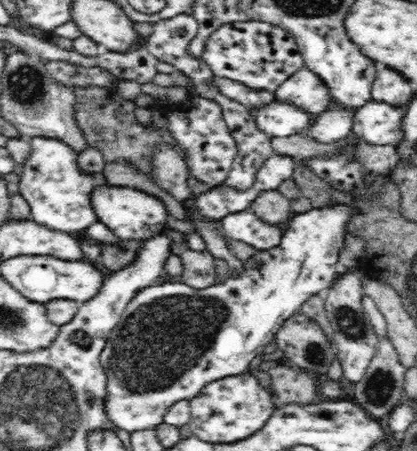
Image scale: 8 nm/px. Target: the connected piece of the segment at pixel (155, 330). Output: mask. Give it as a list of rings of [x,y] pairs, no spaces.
[[[341,203],[340,205],[334,205],[334,207],[320,207],[320,209],[312,207],[298,215],[292,215],[291,219],[286,223],[281,241],[276,247],[268,248],[267,250],[256,250],[256,255],[249,256],[249,259],[244,261],[246,267],[244,267],[244,273],[240,277],[226,278],[220,284],[214,284],[211,287],[200,290],[193,289],[182,282],[163,282],[162,284],[155,282],[140,291],[132,299],[132,302],[128,303],[126,310],[123,311],[123,318],[114,329],[111,338],[108,339],[105,349],[101,352],[101,366],[106,369],[104,415],[110,427],[118,433],[129,433],[130,435],[134,431],[154,430],[163,423],[164,414],[174,403],[195,398],[203,390],[203,387],[206,387],[210,382],[249,372],[252,361],[258,361],[262,358],[264,347],[275,340],[275,336],[282,328],[282,325],[290,317],[298,313],[298,309],[302,308],[302,304],[314,293],[318,293],[318,291],[322,293],[322,289],[330,289],[334,285],[333,279],[338,274],[336,264],[338,263],[340,250],[344,245],[343,237],[348,234],[345,227],[354,214],[357,214],[355,209],[351,209],[349,205],[341,205]]]

